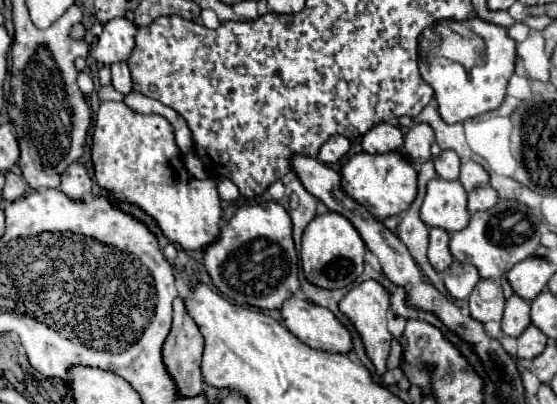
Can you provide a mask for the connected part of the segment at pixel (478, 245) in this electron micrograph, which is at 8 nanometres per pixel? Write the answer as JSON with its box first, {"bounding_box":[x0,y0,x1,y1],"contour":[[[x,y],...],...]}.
{"bounding_box":[449,199,541,279],"contour":[[[499,199],[499,203],[493,209],[473,213],[469,225],[463,231],[451,235],[449,249],[457,261],[475,265],[483,279],[499,279],[515,263],[531,257],[539,247],[539,239],[541,221],[533,213],[533,209],[513,199]]]}

